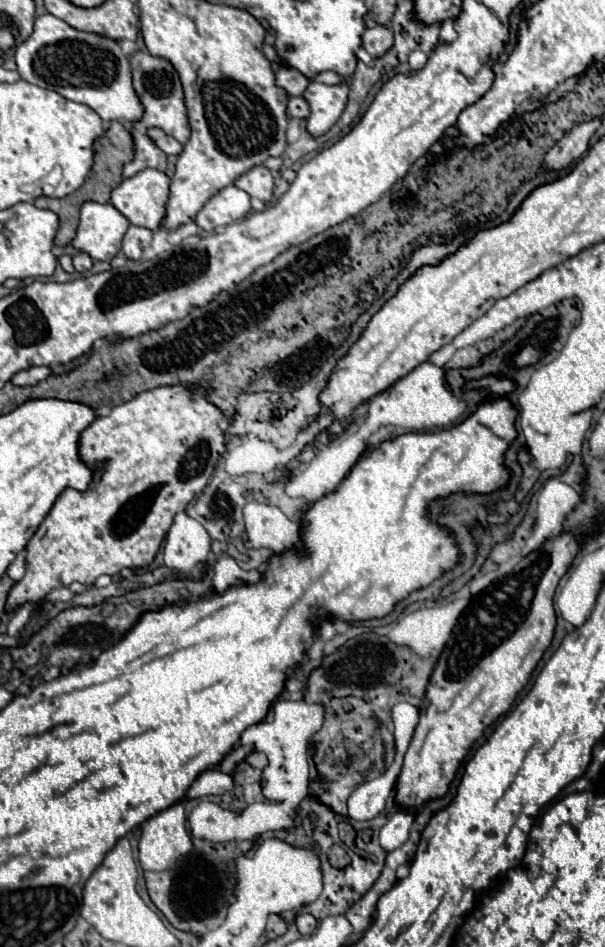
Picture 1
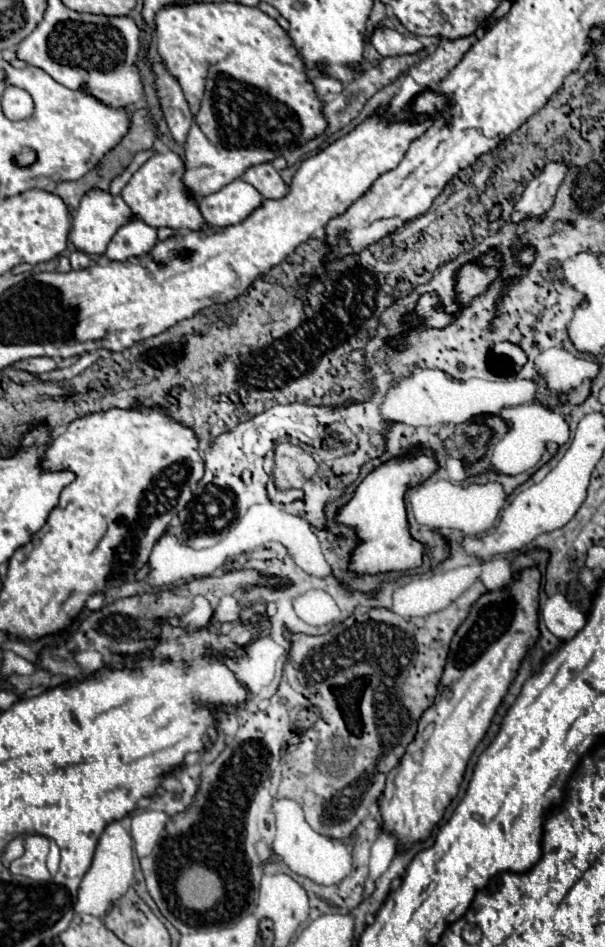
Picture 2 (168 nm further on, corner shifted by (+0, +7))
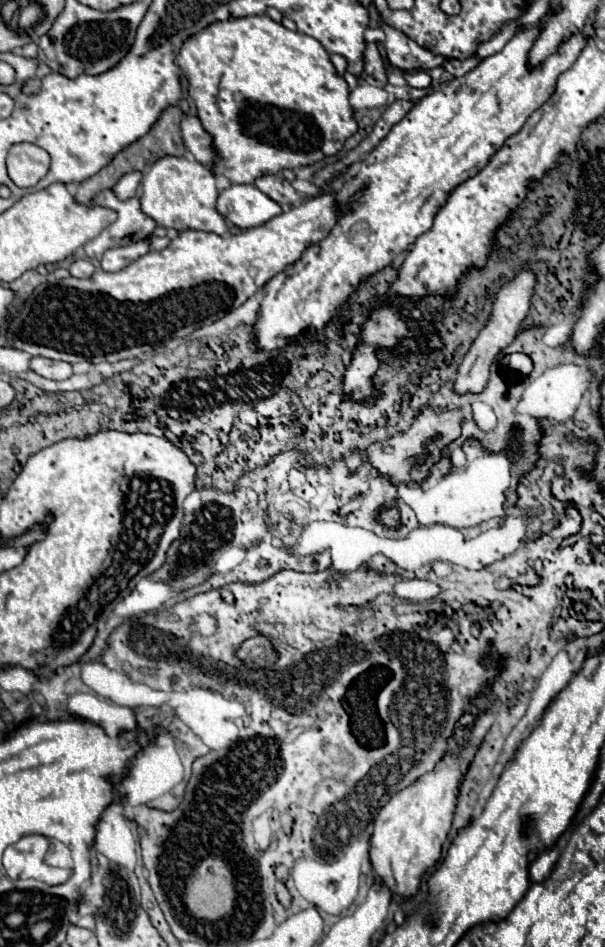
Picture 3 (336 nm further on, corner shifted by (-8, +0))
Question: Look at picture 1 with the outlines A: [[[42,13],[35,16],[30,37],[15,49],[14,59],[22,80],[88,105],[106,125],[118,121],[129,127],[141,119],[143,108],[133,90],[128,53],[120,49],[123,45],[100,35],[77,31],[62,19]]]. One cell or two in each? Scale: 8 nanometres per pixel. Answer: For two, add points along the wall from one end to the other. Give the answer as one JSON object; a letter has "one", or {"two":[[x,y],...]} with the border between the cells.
{"A":"one"}

